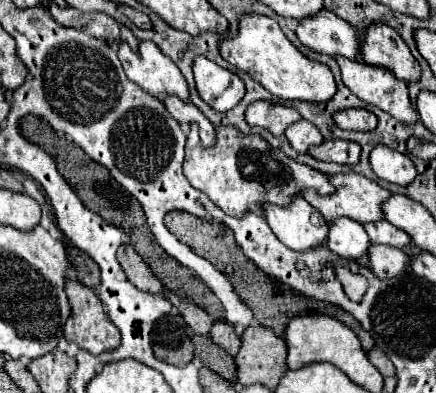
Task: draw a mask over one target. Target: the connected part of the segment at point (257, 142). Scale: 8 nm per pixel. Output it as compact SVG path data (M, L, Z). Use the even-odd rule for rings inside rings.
M190 126L186 140L184 176L194 188L200 188L220 210L228 216L244 218L252 208L264 210L264 204L290 206L294 196L302 190L314 188L318 194L334 194L330 178L306 164L288 158L282 150L274 150L260 136L240 134L236 128L218 128L218 144L206 148L200 144L196 126Z

